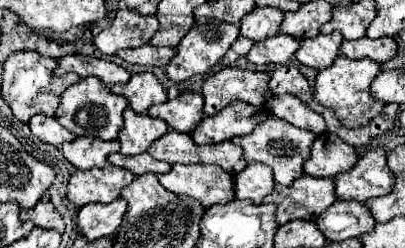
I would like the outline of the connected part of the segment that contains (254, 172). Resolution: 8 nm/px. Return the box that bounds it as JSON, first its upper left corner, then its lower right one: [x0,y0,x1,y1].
[234,164,274,204]

